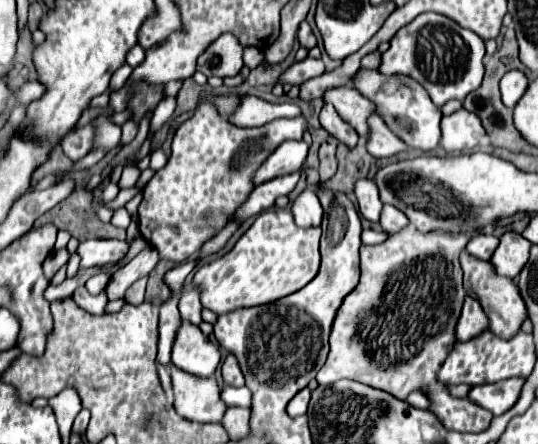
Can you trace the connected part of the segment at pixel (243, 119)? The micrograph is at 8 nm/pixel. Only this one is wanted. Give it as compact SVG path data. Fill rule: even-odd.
M240 96L238 108L228 116L228 122L234 126L264 126L276 118L296 118L300 114L300 108L296 104L284 102L284 104L270 104L256 96Z

